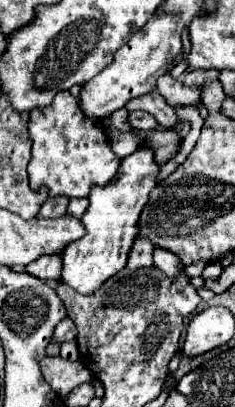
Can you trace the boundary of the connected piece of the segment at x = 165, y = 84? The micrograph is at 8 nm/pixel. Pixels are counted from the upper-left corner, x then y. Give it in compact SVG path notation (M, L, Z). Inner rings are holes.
M169 73L157 79L157 91L165 97L165 101L171 107L195 107L197 109L199 105L203 105L201 89L185 87L177 79L173 79Z

